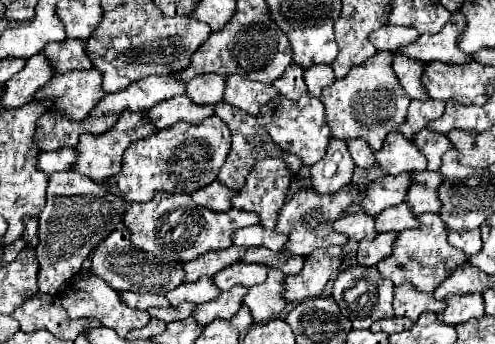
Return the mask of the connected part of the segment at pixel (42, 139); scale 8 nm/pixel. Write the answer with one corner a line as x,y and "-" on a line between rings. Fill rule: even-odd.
45,112
37,122
35,142
45,152
67,148
67,146
75,148
81,134
85,134
85,132
103,134
115,124
117,118
119,116
115,116
115,114
107,114
107,116
97,116
95,120
91,120
91,118
67,120
67,116

